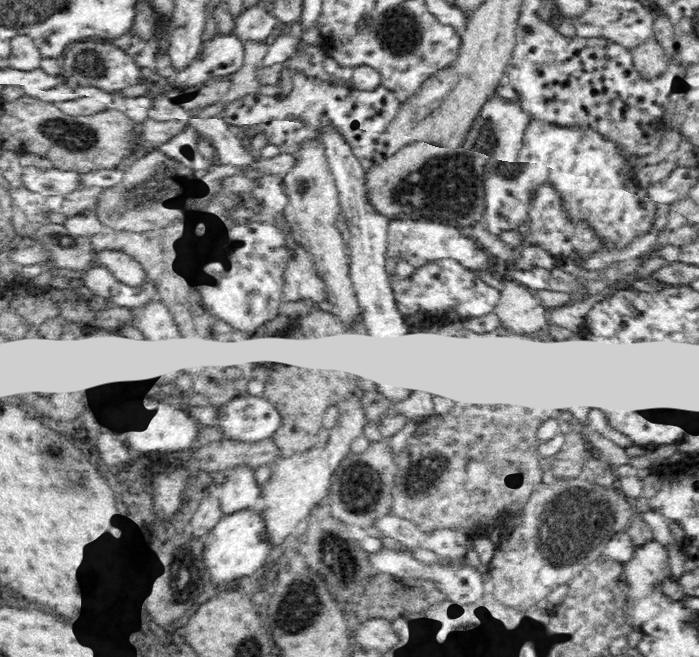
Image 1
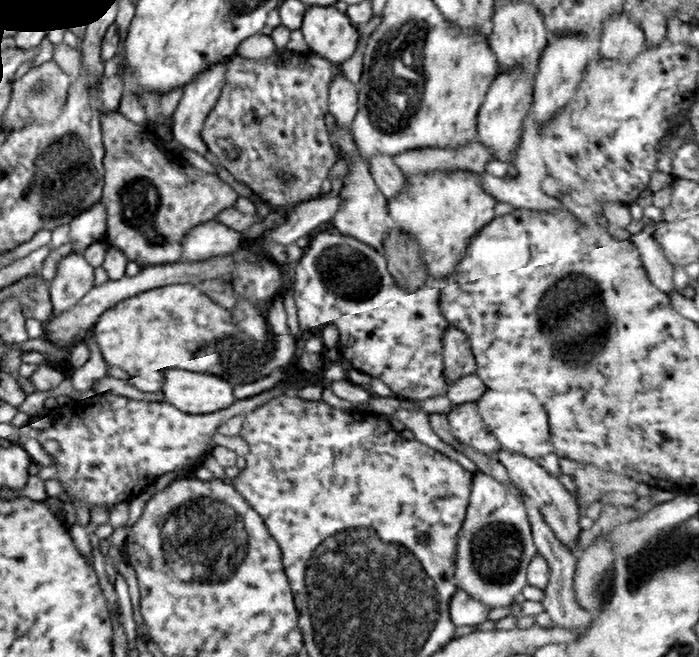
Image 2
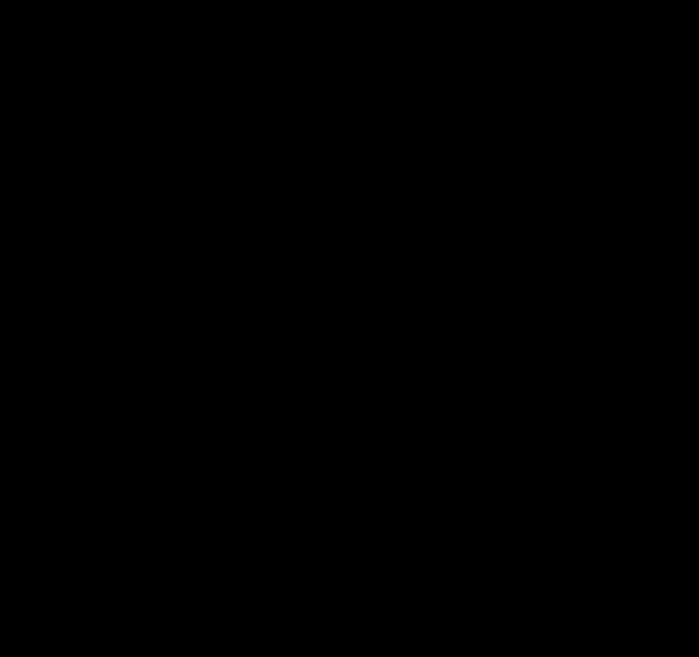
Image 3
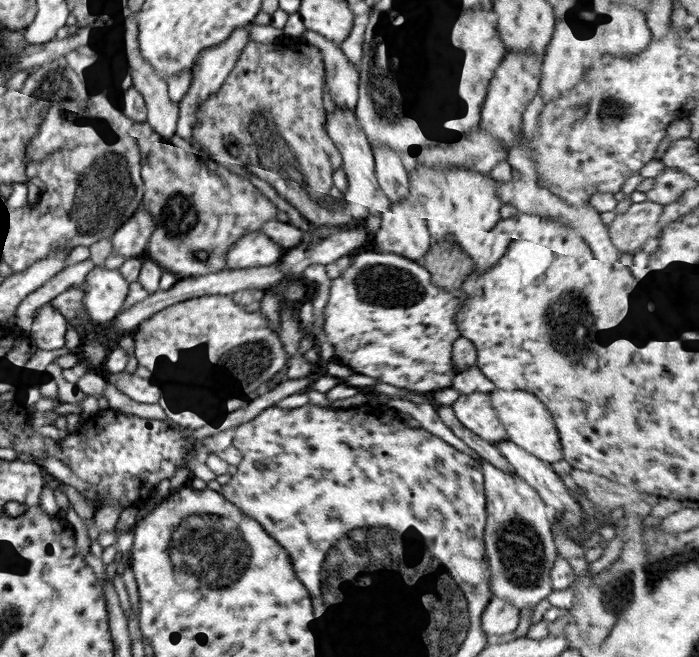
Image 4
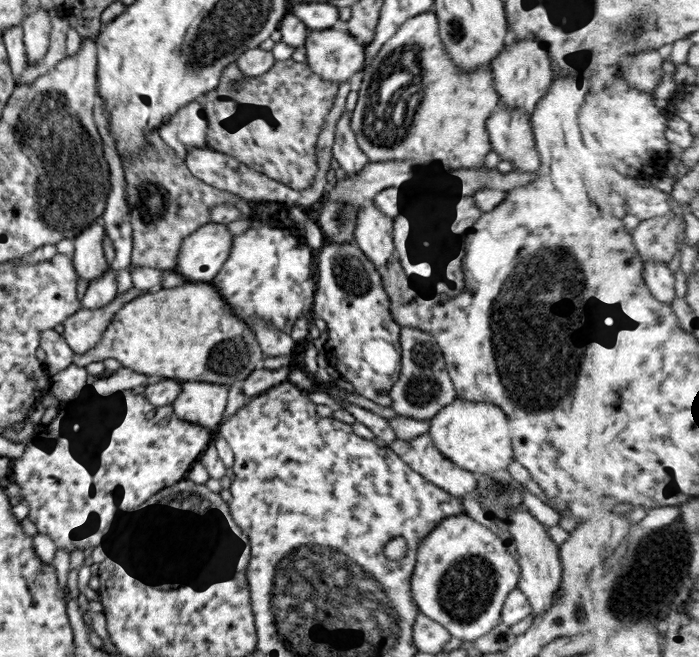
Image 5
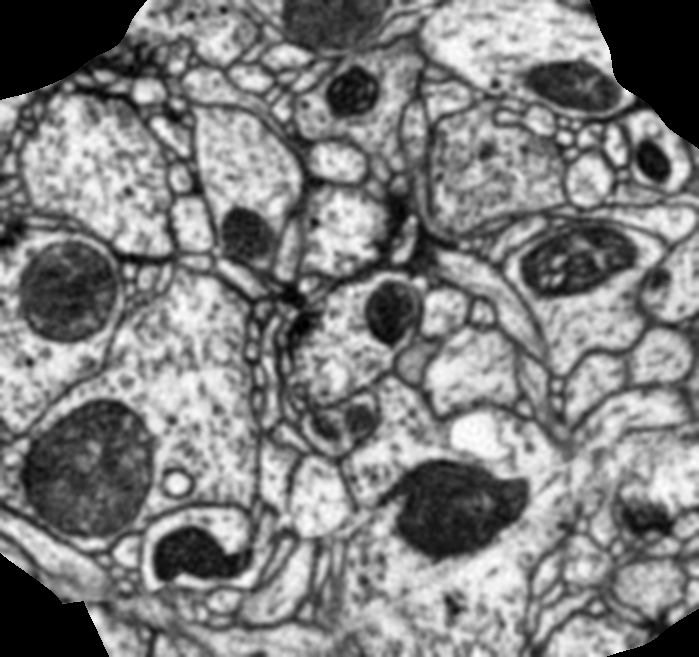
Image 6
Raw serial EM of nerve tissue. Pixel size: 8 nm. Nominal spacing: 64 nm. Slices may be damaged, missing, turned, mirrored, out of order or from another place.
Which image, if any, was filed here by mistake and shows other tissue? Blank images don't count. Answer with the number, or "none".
1

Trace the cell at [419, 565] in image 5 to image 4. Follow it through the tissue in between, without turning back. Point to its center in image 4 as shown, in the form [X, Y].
[520, 544]

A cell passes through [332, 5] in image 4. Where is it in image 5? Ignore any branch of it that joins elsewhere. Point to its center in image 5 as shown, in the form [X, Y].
[335, 58]

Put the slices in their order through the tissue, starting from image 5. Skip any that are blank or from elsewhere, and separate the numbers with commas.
5, 6, 2, 4

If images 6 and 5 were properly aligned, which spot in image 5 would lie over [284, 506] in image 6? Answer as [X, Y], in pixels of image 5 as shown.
[471, 473]

